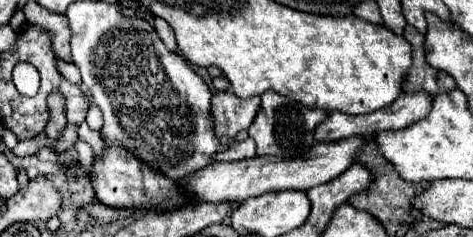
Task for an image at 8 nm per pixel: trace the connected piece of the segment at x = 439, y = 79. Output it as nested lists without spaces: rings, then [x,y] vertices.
[[[406,25],[404,37],[412,47],[412,65],[404,77],[404,91],[406,93],[416,93],[416,91],[426,91],[430,95],[440,95],[444,91],[450,91],[456,87],[454,79],[440,69],[434,69],[428,65],[424,57],[424,35],[418,33],[414,27]]]

